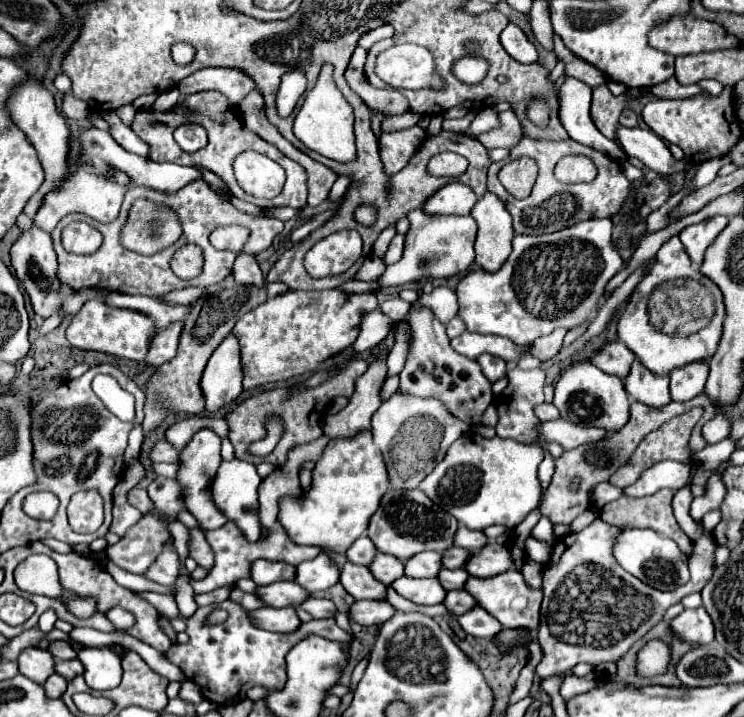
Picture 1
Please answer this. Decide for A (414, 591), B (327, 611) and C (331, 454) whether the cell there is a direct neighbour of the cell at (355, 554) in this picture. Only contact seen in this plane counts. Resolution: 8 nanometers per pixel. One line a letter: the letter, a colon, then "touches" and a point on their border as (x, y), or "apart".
A: apart
B: apart
C: touches (353, 541)

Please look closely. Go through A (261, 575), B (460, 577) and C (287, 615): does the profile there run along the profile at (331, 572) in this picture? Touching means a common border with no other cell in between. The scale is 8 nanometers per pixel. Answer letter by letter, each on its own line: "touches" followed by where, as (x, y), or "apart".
A: touches (296, 573)
B: apart
C: apart

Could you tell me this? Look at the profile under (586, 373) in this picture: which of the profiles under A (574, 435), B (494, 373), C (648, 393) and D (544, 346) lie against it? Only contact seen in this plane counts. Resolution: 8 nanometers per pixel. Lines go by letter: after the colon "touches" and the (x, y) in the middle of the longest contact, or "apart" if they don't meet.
A: touches (585, 425)
B: apart
C: touches (626, 390)
D: apart

